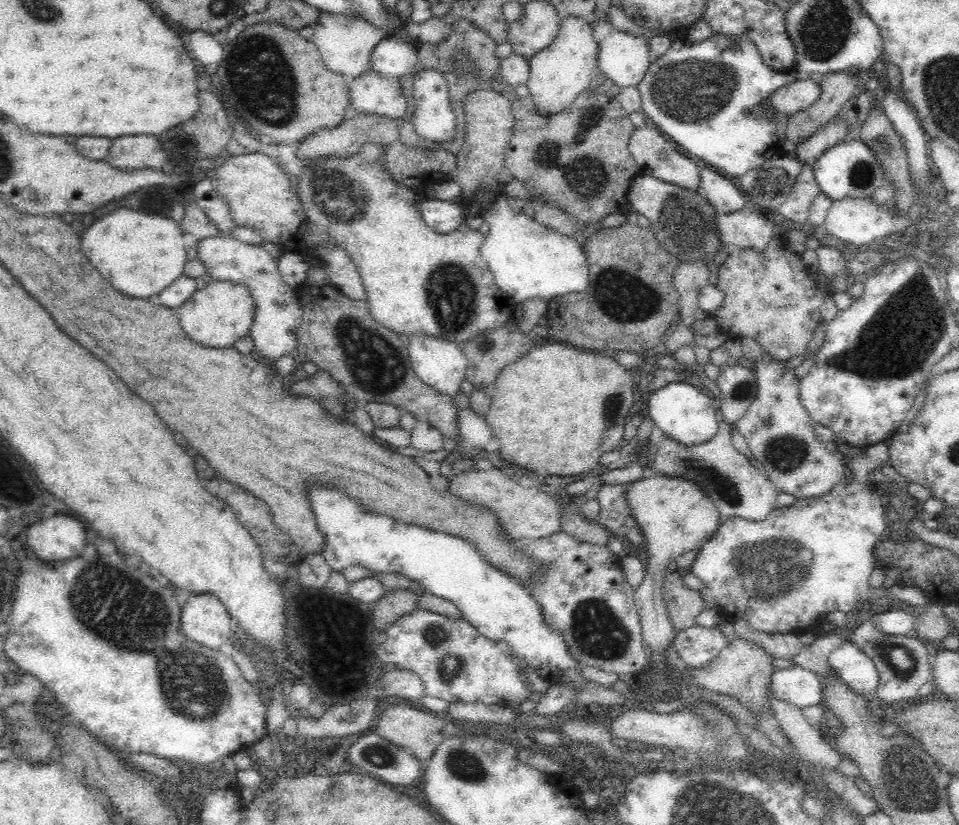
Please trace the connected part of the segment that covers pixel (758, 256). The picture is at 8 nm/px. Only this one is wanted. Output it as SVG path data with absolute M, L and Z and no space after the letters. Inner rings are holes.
M773 237L762 252L752 249L729 249L718 273L717 287L725 296L714 316L718 333L725 333L728 339L753 338L761 344L770 359L775 361L787 361L804 355L815 329L820 324L820 308L826 292L812 281L813 272L802 262L801 254L792 251L787 241Z

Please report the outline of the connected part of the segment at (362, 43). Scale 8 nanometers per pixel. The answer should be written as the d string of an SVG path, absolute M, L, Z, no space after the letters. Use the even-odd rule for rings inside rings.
M320 13L319 19L312 26L314 33L310 39L321 53L325 68L342 75L347 81L370 70L369 63L374 47L392 34L390 29L378 29L366 19L356 19L352 15Z

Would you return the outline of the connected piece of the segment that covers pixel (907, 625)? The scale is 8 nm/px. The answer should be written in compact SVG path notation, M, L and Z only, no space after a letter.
M900 606L881 608L880 611L871 614L870 621L884 634L917 636L915 632L916 616L912 615L909 610L904 612L898 608Z

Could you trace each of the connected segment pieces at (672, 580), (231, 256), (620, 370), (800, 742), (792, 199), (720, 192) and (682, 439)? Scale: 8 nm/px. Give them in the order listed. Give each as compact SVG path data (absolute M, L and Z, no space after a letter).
M671 569L663 582L663 597L670 625L678 632L696 625L696 617L704 609L697 590L684 587L683 572Z
M231 234L189 242L197 248L196 259L202 262L205 273L210 275L213 281L230 281L248 287L256 305L248 332L248 337L254 343L253 350L269 358L270 365L277 362L281 356L296 357L299 328L303 324L303 309L298 306L298 300L294 297L294 288L282 280L276 259L261 245L242 243Z
M562 342L532 347L524 356L507 364L500 371L494 384L492 384L491 390L492 404L485 419L492 432L494 432L494 438L500 440L500 454L502 458L508 460L508 462L512 462L512 464L518 464L517 467L522 466L522 464L528 464L528 462L532 462L534 466L544 466L546 472L542 470L542 472L539 472L540 475L555 475L557 477L571 477L599 469L598 462L600 456L602 456L604 452L614 450L622 443L622 432L624 432L625 429L625 426L622 426L622 424L624 424L624 418L626 418L626 421L629 420L638 402L634 394L636 381L634 380L632 371L628 371L626 368L622 367L622 365L614 361L612 357L607 357L606 353L582 350L579 347L574 347L573 345Z
M770 690L767 695L783 734L800 753L801 759L828 770L836 768L843 758L842 754L828 745L822 727L810 725L796 705L778 699Z
M806 165L800 170L794 184L782 194L784 203L777 210L792 222L805 223L812 202L820 193L814 179L813 166Z
M700 167L701 183L698 193L716 209L716 213L732 214L745 208L745 194L740 188L712 168Z
M670 381L652 391L648 398L648 416L654 421L654 426L664 435L686 446L703 444L714 437L719 428L715 414L717 407L710 393L683 381Z

